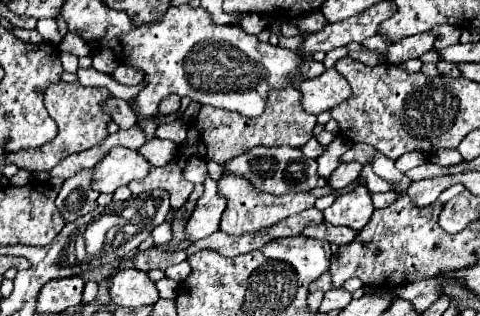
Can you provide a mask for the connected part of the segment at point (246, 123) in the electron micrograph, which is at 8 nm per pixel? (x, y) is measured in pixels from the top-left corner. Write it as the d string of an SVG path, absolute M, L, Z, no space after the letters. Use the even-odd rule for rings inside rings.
M286 86L282 90L272 90L270 98L266 98L266 110L258 118L246 118L242 114L234 114L230 110L222 110L216 106L202 106L196 120L188 124L186 140L176 146L174 158L162 166L162 168L150 168L150 174L144 180L134 180L128 184L132 194L142 194L150 190L166 190L170 194L170 206L172 212L176 212L182 204L186 204L194 184L182 184L182 172L192 156L208 162L216 162L220 166L226 166L230 158L236 158L238 154L246 154L254 146L292 146L302 148L314 134L316 116L304 112L300 106L300 92L294 86Z

